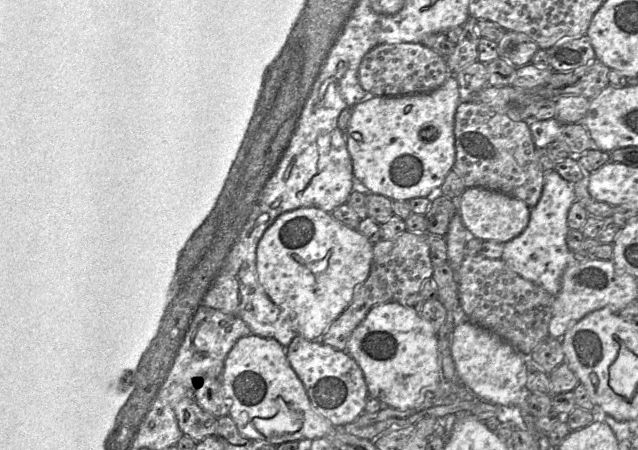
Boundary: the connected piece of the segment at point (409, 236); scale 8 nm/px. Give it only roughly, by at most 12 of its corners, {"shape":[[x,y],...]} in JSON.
{"shape":[[428,233],[373,246],[373,267],[403,303],[432,278]]}

